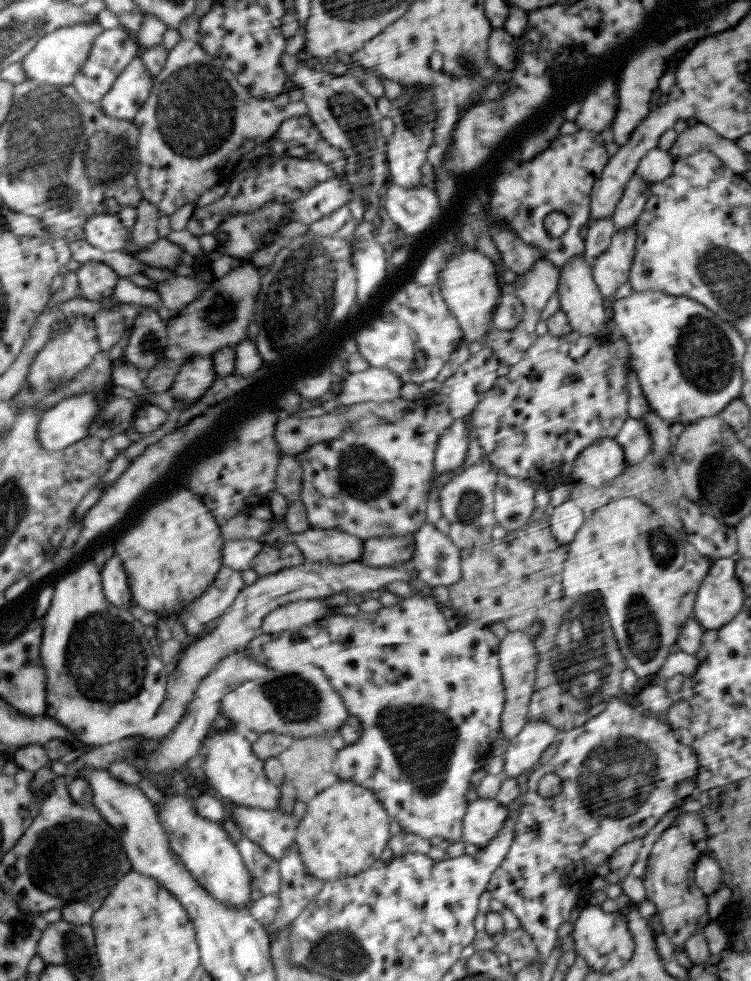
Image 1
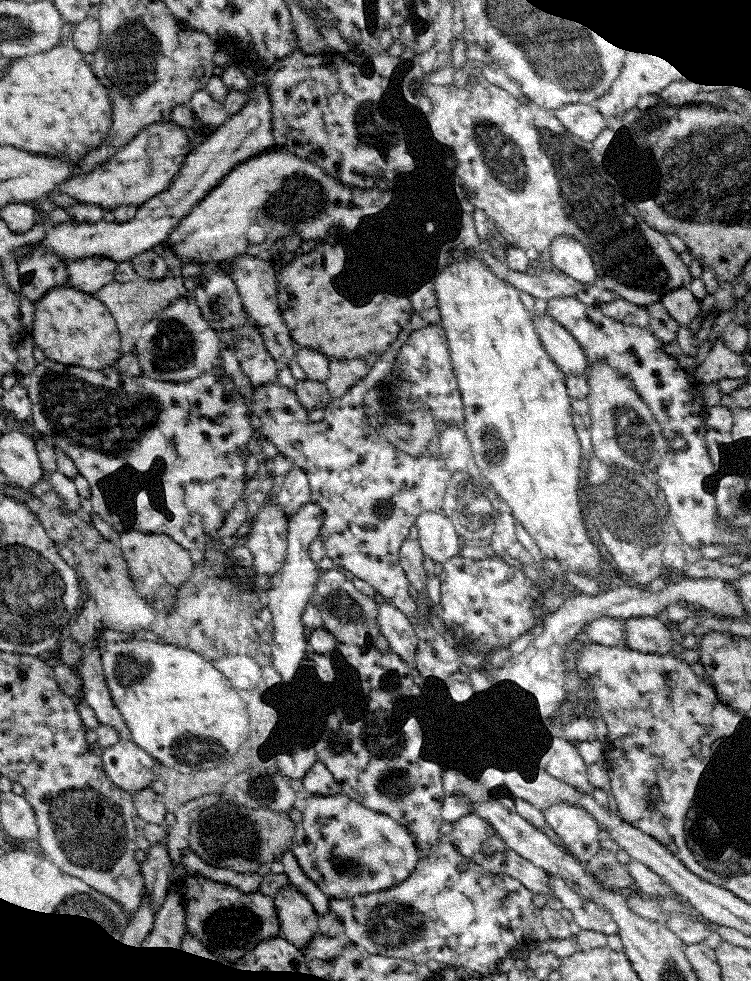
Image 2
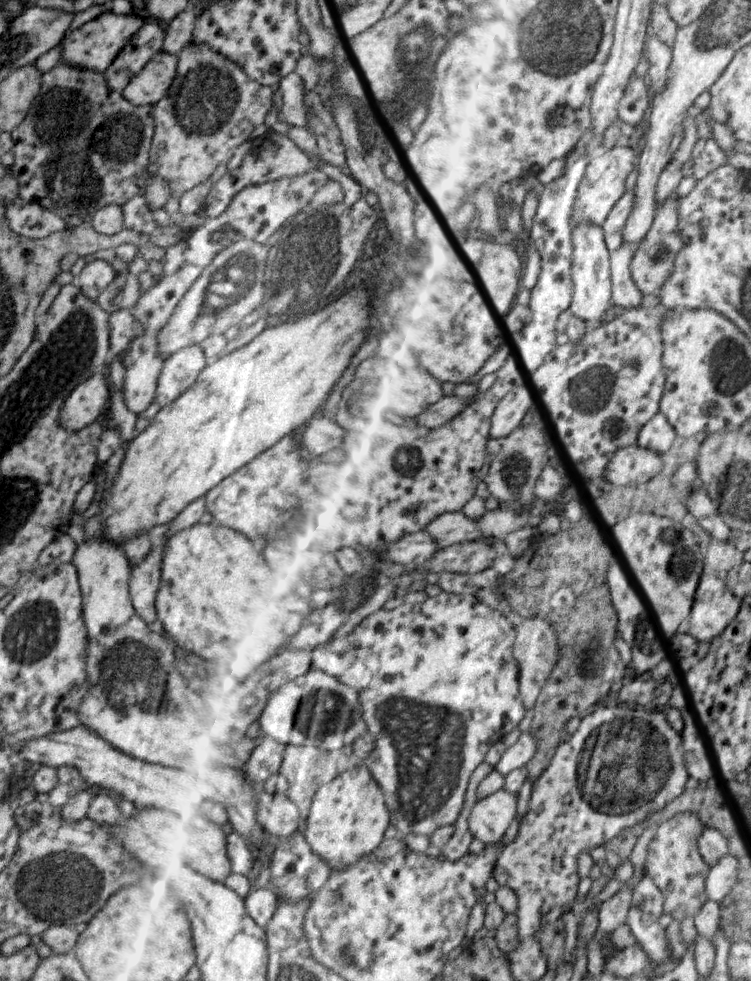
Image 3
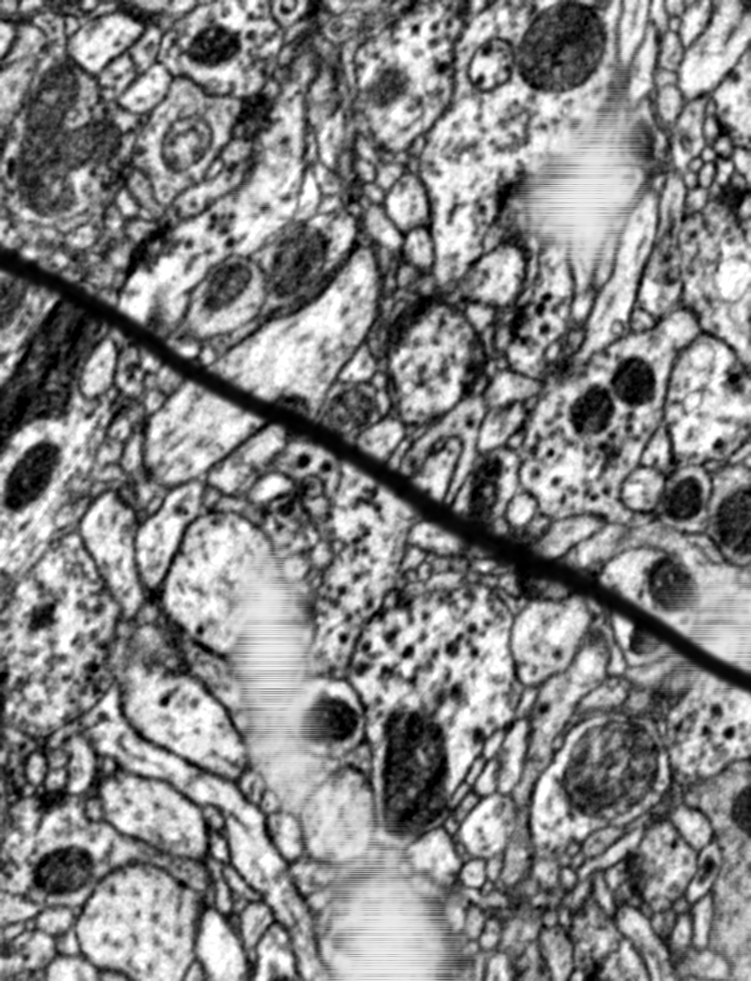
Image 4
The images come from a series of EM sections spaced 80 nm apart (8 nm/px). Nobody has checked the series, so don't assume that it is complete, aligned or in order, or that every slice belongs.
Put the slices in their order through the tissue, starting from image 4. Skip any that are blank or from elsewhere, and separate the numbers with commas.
4, 2, 3, 1

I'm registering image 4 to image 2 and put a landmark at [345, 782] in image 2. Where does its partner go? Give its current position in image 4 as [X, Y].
[649, 430]

